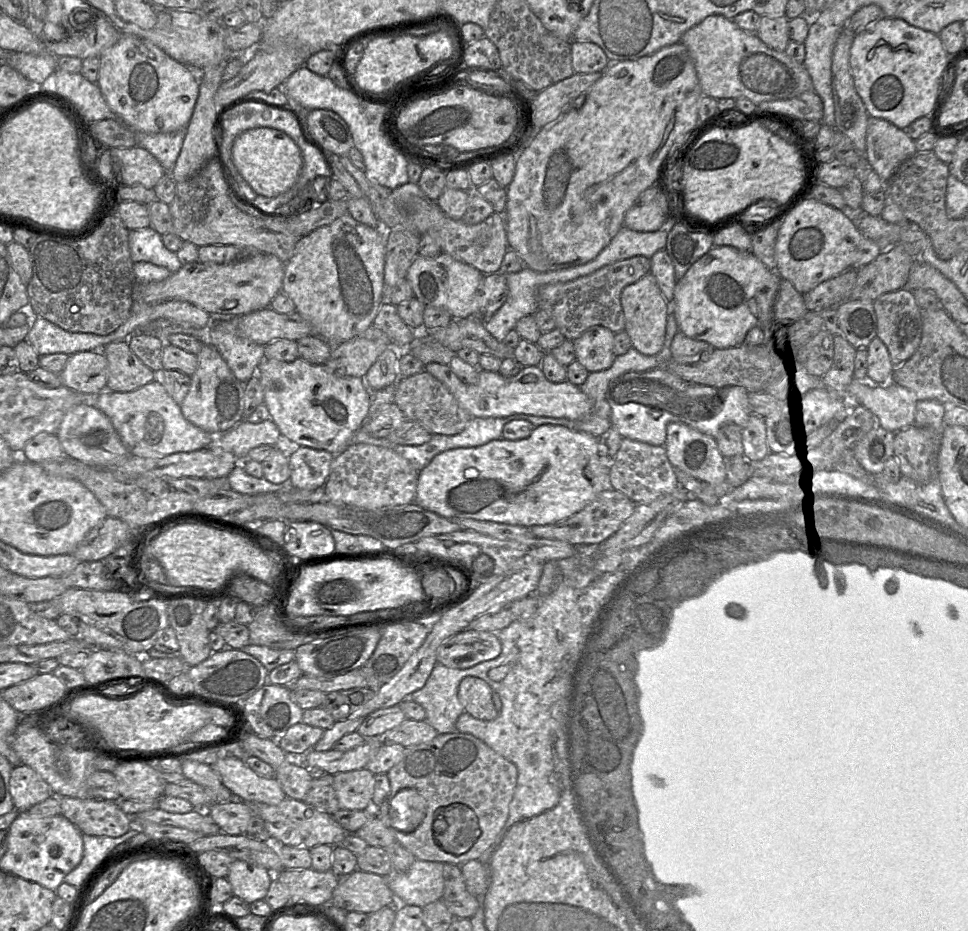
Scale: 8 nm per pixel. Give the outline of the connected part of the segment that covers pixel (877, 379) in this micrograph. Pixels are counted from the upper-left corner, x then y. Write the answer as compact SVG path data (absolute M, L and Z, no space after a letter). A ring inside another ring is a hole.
M875 337L869 343L867 351L868 383L874 383L876 385L893 384L895 367L890 360L888 350L884 343L879 338Z

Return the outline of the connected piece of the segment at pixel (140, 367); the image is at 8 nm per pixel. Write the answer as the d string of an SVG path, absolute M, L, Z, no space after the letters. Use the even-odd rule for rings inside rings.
M126 341L111 342L100 351L108 363L107 390L132 392L155 379L155 372L132 352Z

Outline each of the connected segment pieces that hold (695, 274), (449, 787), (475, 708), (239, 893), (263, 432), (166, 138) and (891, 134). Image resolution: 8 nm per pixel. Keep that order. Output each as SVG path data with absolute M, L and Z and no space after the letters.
M713 246L676 282L673 313L679 331L692 339L707 342L714 349L731 348L744 343L746 333L753 327L772 331L773 306L780 280L776 271L767 268L753 253L742 253L731 246Z
M453 732L438 734L429 742L406 747L402 759L388 771L387 776L390 781L390 792L380 807L374 808L375 816L392 832L396 841L410 851L416 859L461 866L467 861L479 860L481 855L496 841L508 819L509 806L516 788L518 771L515 764L496 753L482 740L468 733Z
M465 677L458 687L458 698L464 711L476 719L491 721L498 716L492 699L492 688L477 677Z
M234 860L226 879L232 887L233 895L251 904L265 898L274 874L258 864Z
M271 419L257 424L241 421L227 432L216 435L207 449L213 453L230 452L239 462L242 462L249 451L255 447L261 445L275 447L280 434Z
M187 126L172 133L149 134L133 131L136 146L150 152L160 162L165 174L173 170L186 133Z
M869 116L866 159L882 180L888 182L899 166L916 153L915 140L904 129Z

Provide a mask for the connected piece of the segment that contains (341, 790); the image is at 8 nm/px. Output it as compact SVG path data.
M366 768L339 772L334 776L334 789L340 809L372 808L375 775Z

